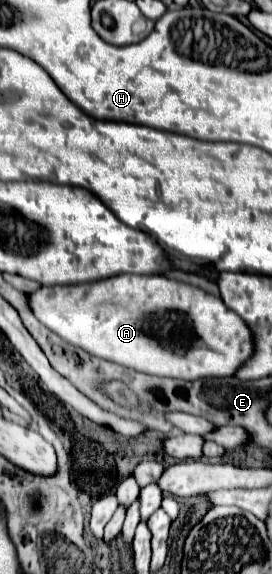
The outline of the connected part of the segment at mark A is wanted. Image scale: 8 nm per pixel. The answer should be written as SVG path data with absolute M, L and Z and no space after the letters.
M118 274L88 284L42 286L28 294L28 304L38 322L66 342L144 374L180 380L234 376L236 366L252 354L248 326L218 296L162 274Z

